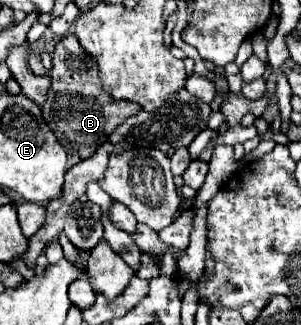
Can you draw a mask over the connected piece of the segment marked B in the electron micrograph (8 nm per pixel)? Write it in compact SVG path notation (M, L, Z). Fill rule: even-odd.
M67 34L55 44L51 68L53 86L43 106L43 118L55 132L57 140L67 148L67 168L93 156L93 152L111 136L111 132L121 122L141 110L139 104L113 100L113 96L109 96L109 92L101 88L101 78L97 76L97 72L97 62L89 58L89 54L81 48L75 34Z

